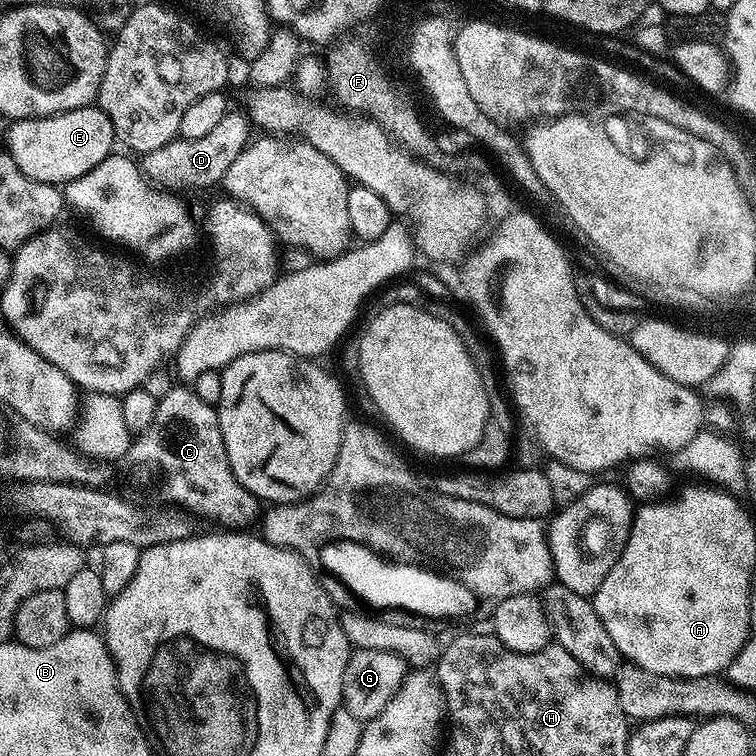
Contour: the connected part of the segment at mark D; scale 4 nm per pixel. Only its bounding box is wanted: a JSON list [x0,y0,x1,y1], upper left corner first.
[142,110,254,188]

